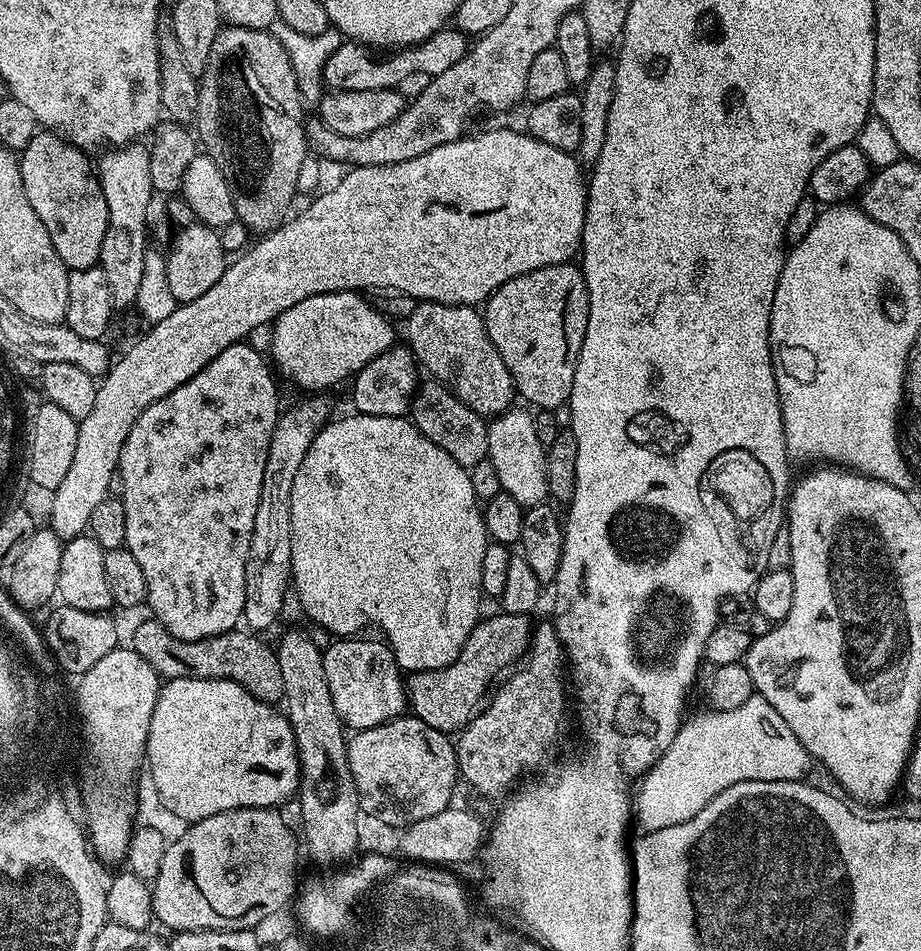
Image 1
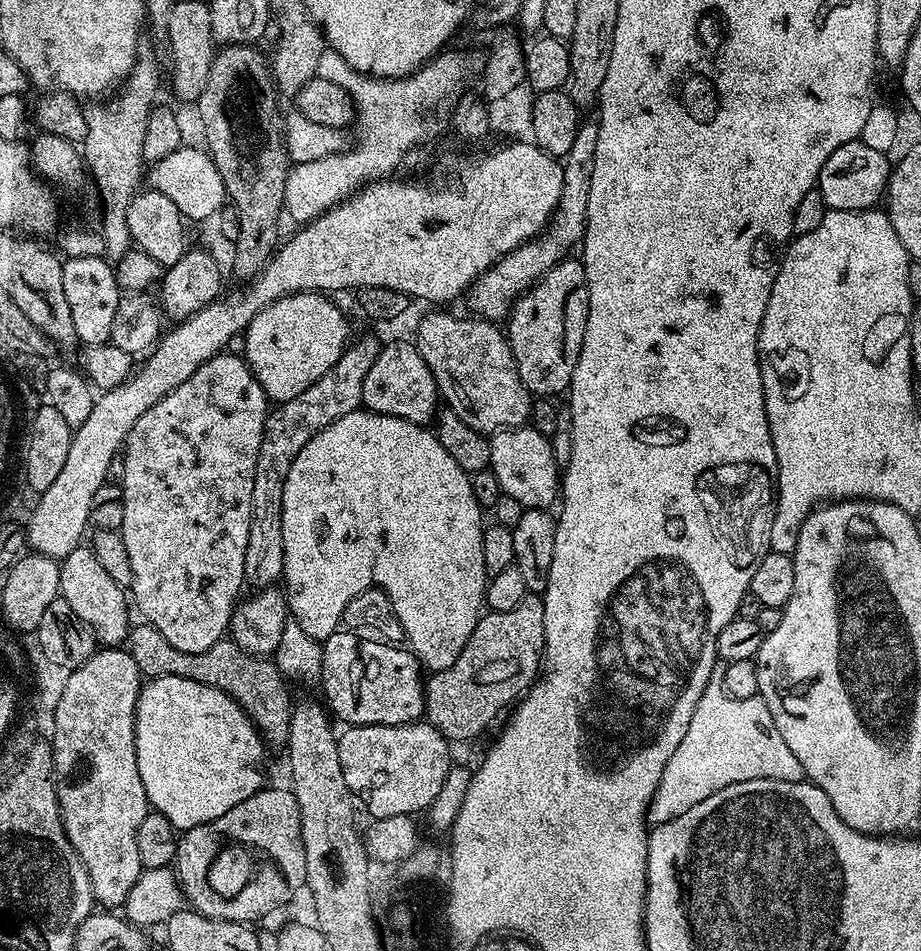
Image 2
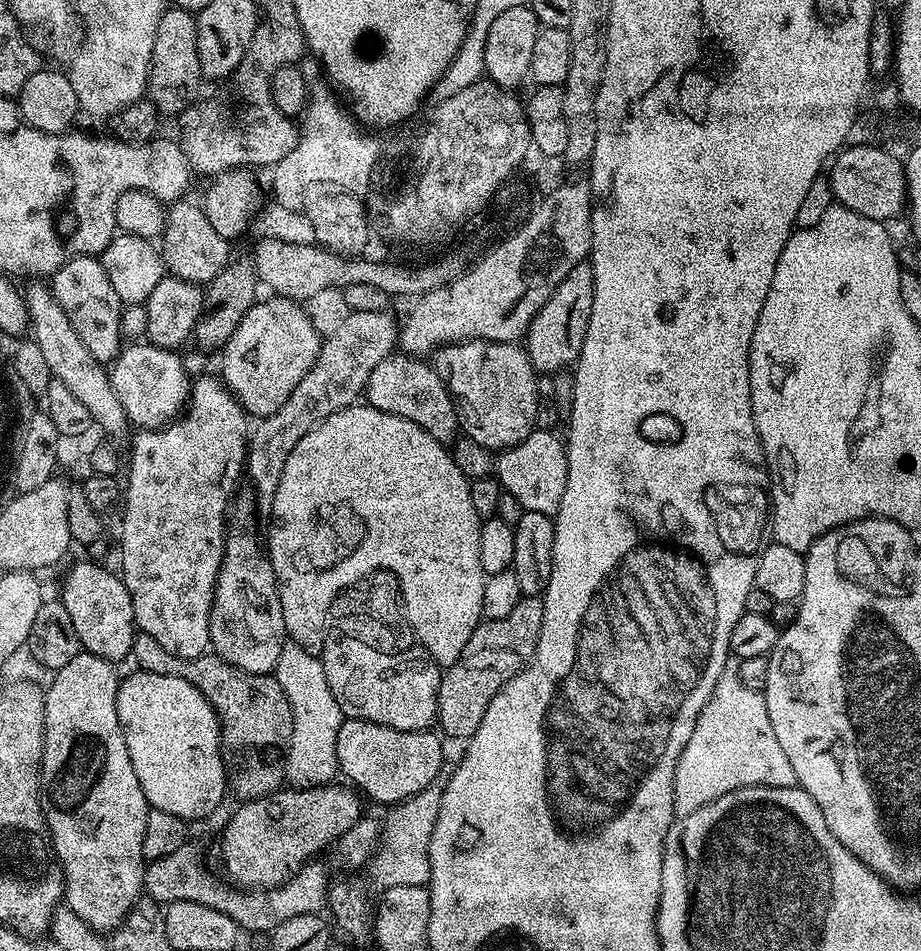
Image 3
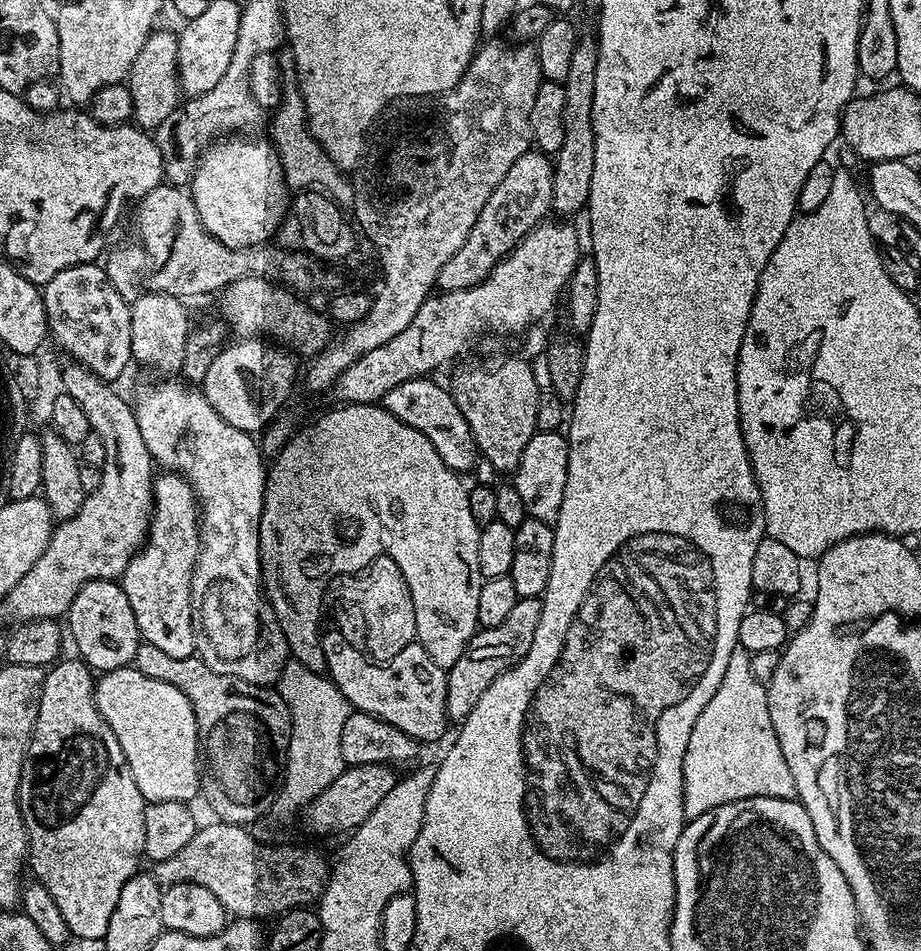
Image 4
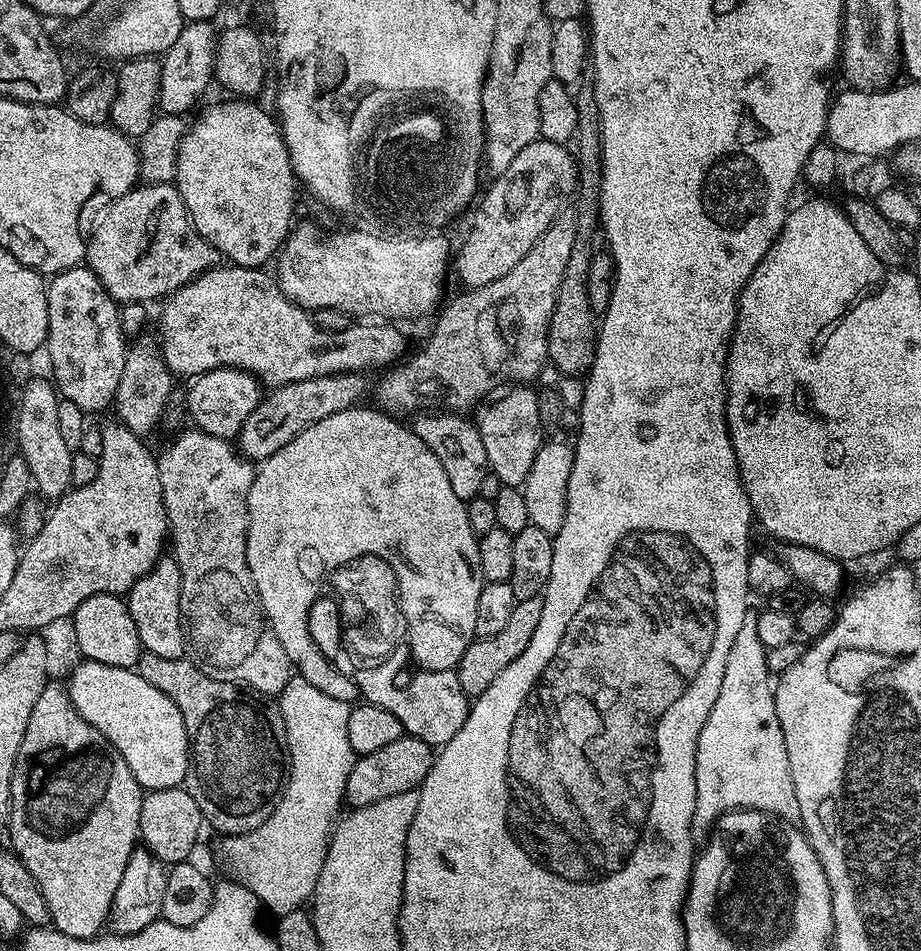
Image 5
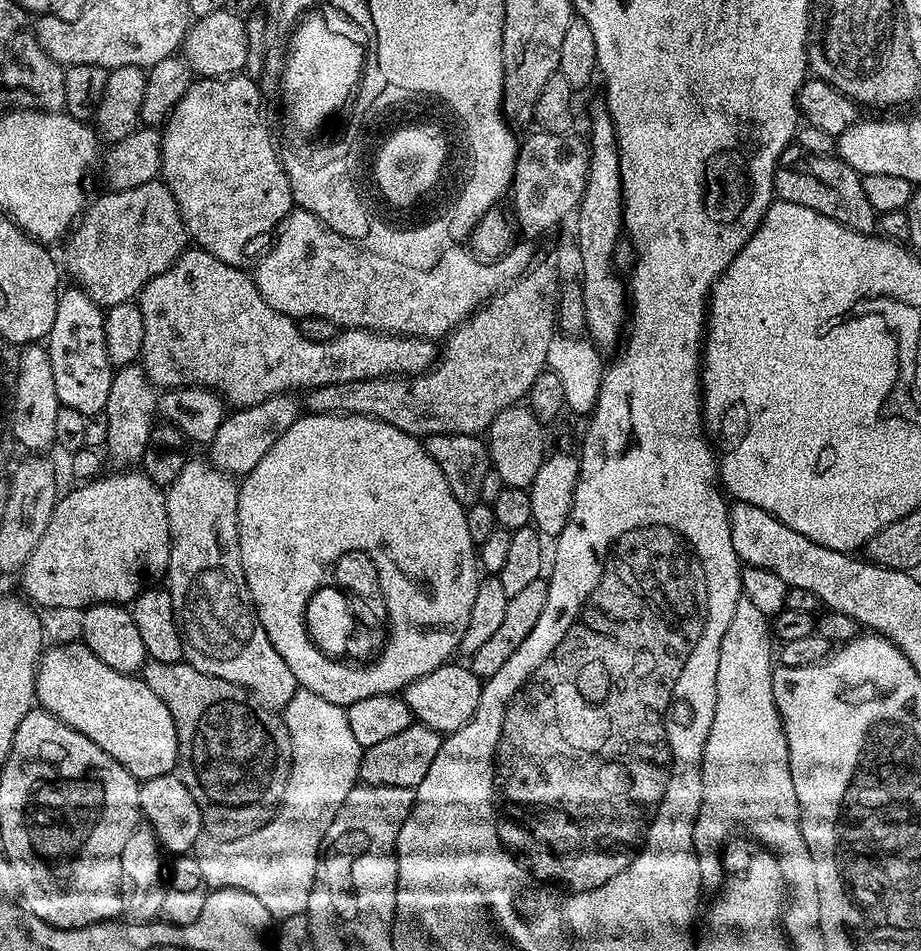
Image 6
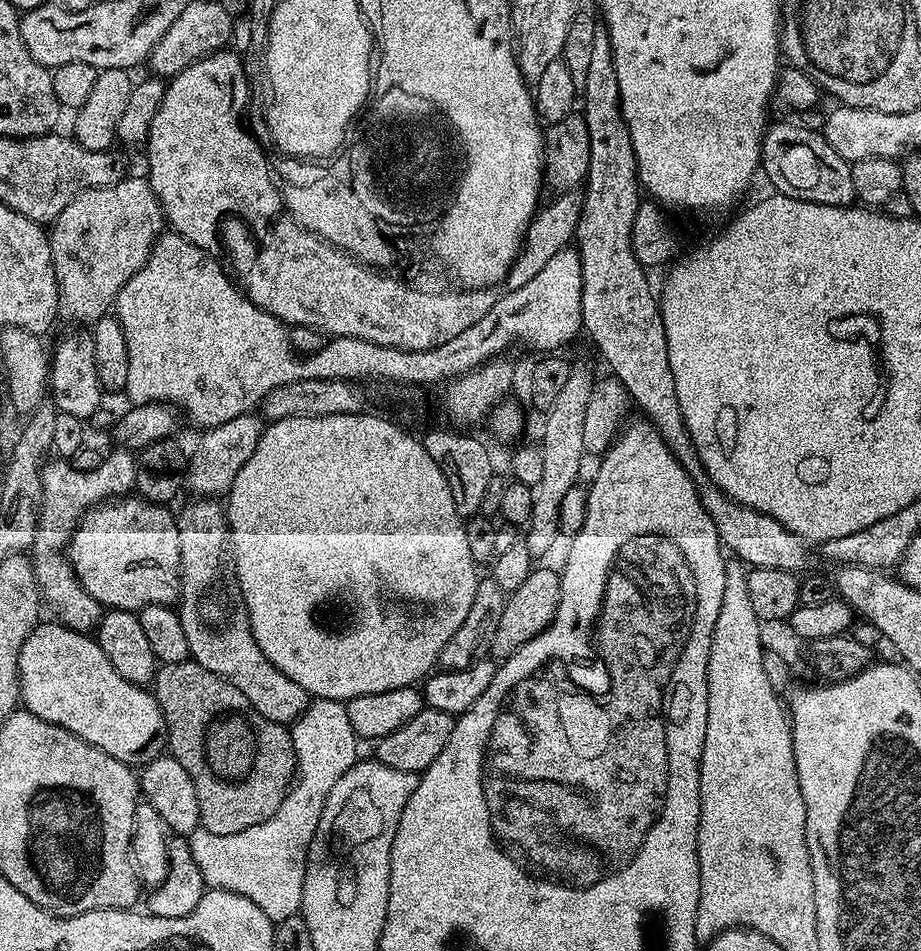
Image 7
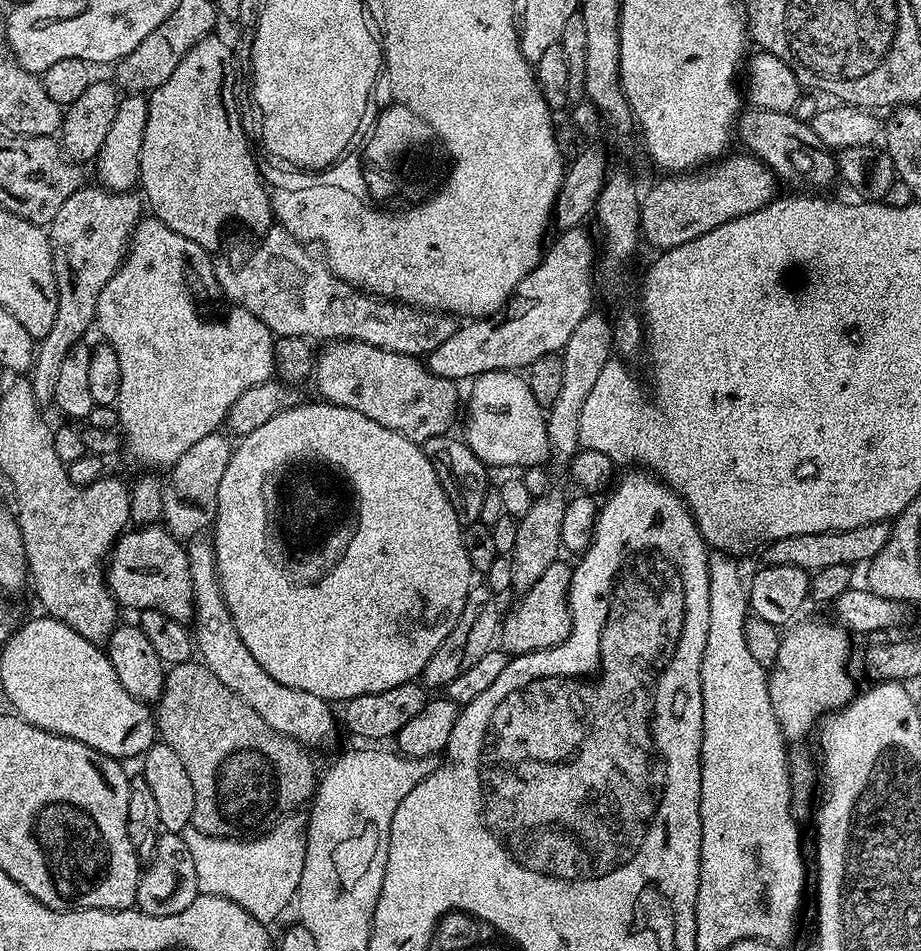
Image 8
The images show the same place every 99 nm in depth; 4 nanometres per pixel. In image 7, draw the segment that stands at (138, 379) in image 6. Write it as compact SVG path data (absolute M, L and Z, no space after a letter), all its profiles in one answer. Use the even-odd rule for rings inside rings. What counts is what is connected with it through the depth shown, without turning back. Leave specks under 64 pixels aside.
M120 446L109 451L98 470L93 472L74 470L64 458L49 459L40 471L39 520L30 549L32 569L43 603L56 611L55 619L59 623L76 632L88 634L99 629L102 606L82 587L76 572L66 561L68 542L85 512L113 498L123 498L135 489L136 461L137 457L127 447Z

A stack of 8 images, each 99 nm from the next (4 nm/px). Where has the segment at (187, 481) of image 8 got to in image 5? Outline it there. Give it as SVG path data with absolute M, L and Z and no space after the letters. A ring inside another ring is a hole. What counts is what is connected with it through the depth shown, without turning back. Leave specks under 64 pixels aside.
M343 372L322 378L310 378L302 382L283 384L281 388L273 388L261 399L259 406L246 418L238 437L238 448L247 459L259 462L270 458L286 442L290 442L306 426L314 422L322 422L322 418L330 418L330 414L338 414L347 408L355 408L361 403L364 391L369 391L370 384L358 372Z

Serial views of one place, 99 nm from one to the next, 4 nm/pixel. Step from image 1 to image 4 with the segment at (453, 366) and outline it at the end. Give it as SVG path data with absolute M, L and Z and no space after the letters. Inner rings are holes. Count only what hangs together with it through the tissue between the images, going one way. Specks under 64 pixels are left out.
M512 356L498 361L493 368L464 368L453 374L450 391L474 434L479 455L488 460L497 473L515 473L526 442L530 442L537 431L536 415L542 390L534 380L531 363Z

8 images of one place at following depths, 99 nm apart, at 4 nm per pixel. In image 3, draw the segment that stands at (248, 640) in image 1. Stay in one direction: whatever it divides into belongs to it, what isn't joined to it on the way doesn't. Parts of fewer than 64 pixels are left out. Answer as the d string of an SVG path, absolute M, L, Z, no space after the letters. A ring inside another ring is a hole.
M145 632L134 638L130 656L136 659L139 671L182 678L208 699L220 720L220 743L231 795L233 792L240 796L241 801L257 800L285 783L284 761L292 741L292 707L275 675L247 672L215 654L178 658Z

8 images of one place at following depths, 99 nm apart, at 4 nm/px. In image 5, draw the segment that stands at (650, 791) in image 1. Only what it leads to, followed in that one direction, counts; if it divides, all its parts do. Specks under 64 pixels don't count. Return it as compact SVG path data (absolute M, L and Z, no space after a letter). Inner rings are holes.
M745 618L742 630L738 630L734 638L734 646L730 646L726 674L722 674L722 690L718 690L718 698L710 710L710 718L706 718L706 726L702 726L702 734L698 734L693 833L697 837L707 837L725 812L746 808L768 812L789 822L795 821L800 814L798 794L794 794L794 778L790 778L790 758L786 754L786 742L776 713L774 676L768 671L768 649L758 638L758 626L752 618Z

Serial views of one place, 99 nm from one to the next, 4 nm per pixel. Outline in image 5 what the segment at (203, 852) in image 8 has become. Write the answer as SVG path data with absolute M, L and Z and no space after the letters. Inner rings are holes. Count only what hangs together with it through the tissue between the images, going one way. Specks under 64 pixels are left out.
M298 674L280 691L278 697L282 722L286 726L288 759L290 767L286 772L286 783L281 791L270 818L249 832L237 836L224 836L216 852L224 859L224 864L233 872L235 879L260 899L261 905L279 918L291 912L301 911L311 901L316 891L318 874L322 874L322 862L328 853L328 841L334 831L334 825L341 815L340 804L345 803L344 791L350 778L352 764L357 755L346 738L346 722L350 722L352 708L338 698L329 698L317 690L306 678Z

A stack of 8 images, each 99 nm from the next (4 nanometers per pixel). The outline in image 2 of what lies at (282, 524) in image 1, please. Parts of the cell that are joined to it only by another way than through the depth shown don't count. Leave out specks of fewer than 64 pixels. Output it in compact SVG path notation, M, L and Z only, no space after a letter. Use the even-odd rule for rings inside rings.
M364 336L361 340L353 339L348 345L348 349L342 354L342 358L338 358L338 362L334 362L334 366L330 366L330 370L326 370L326 374L322 374L322 378L318 378L318 382L314 386L310 386L306 390L302 390L302 394L298 394L298 398L290 398L283 401L279 406L273 407L268 414L268 421L264 427L264 437L262 438L262 446L258 454L258 470L254 474L254 498L252 499L252 521L250 522L250 538L246 542L246 562L244 563L244 578L249 585L253 584L253 589L263 590L271 588L283 577L284 574L284 551L282 550L282 490L286 482L286 474L290 474L290 466L294 462L294 458L302 450L302 446L306 446L306 442L310 442L310 438L314 438L314 434L318 434L326 426L330 426L338 418L342 418L346 414L357 411L362 404L362 382L366 382L366 373L370 371L370 366L374 366L374 358L378 358L382 347L382 340L376 336Z

